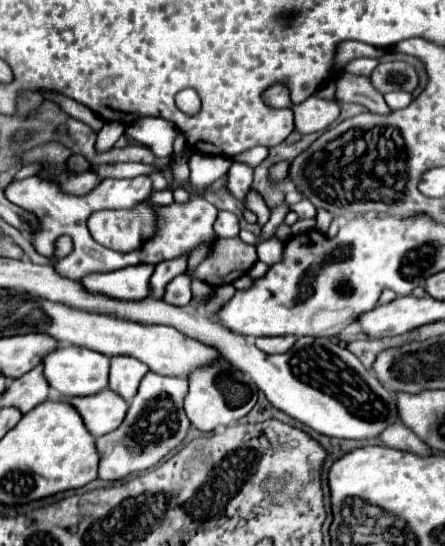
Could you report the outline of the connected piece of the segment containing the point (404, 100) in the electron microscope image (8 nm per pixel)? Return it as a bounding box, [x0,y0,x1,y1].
[385,92,413,110]

